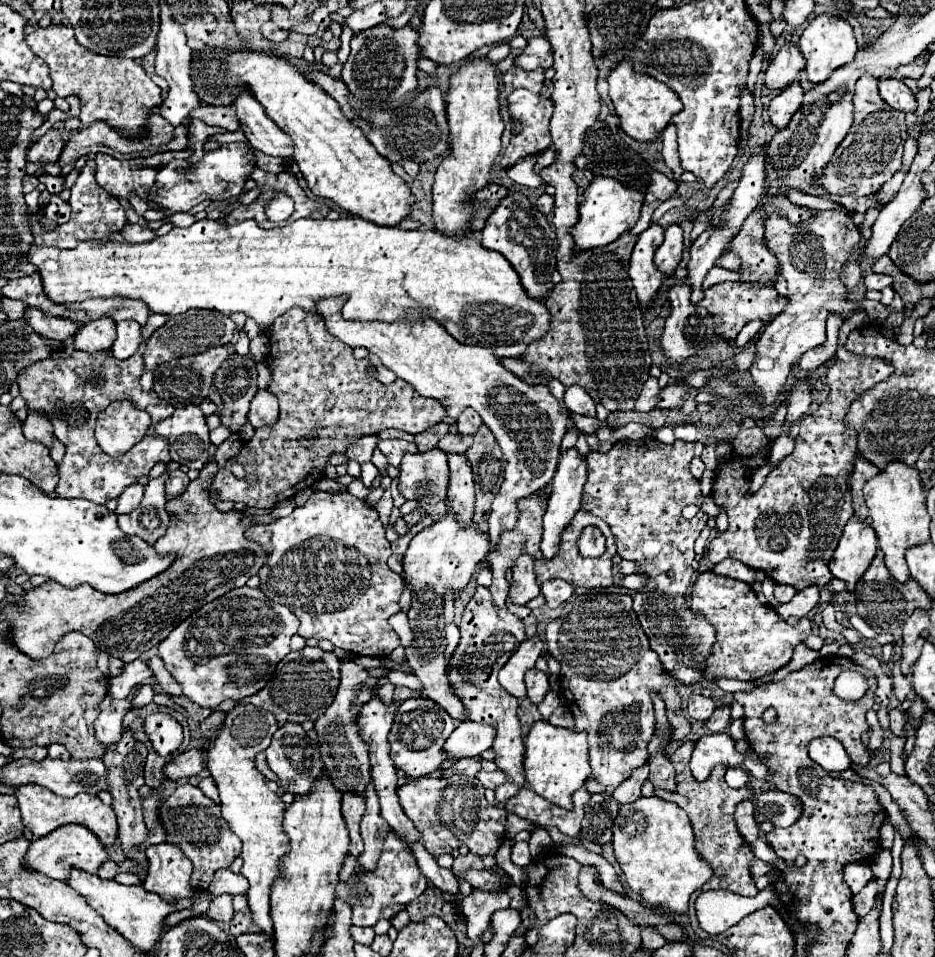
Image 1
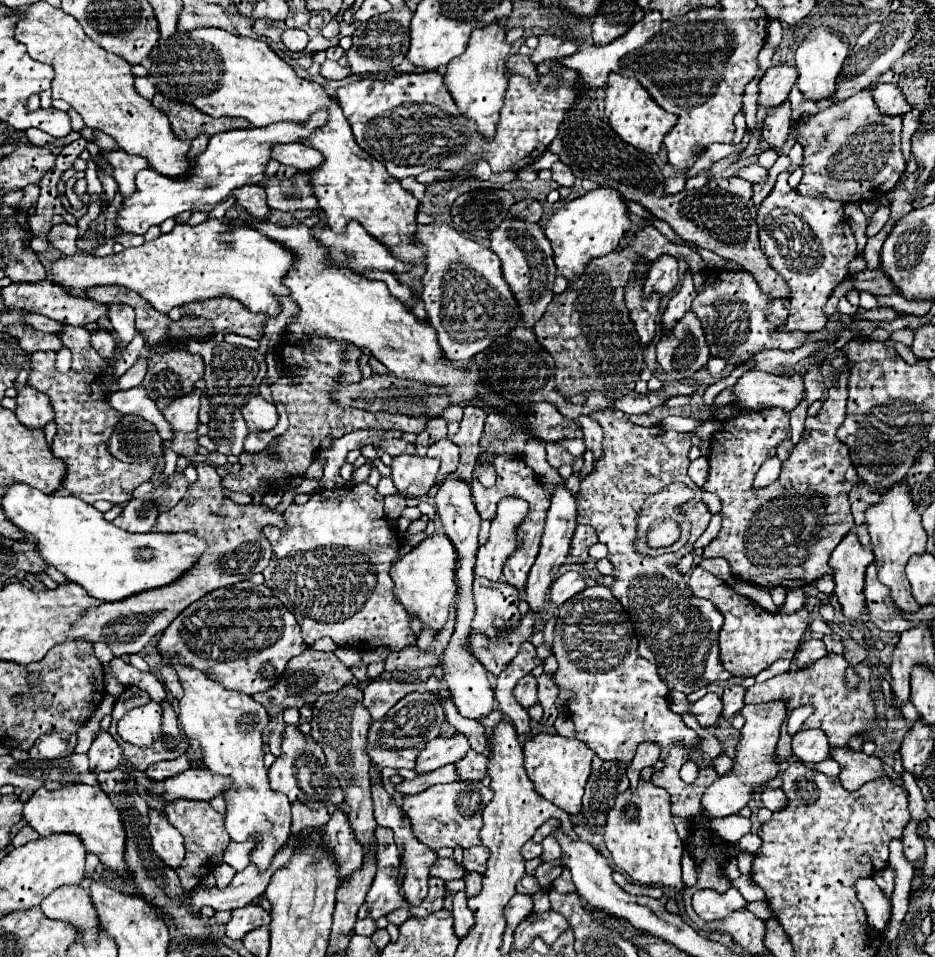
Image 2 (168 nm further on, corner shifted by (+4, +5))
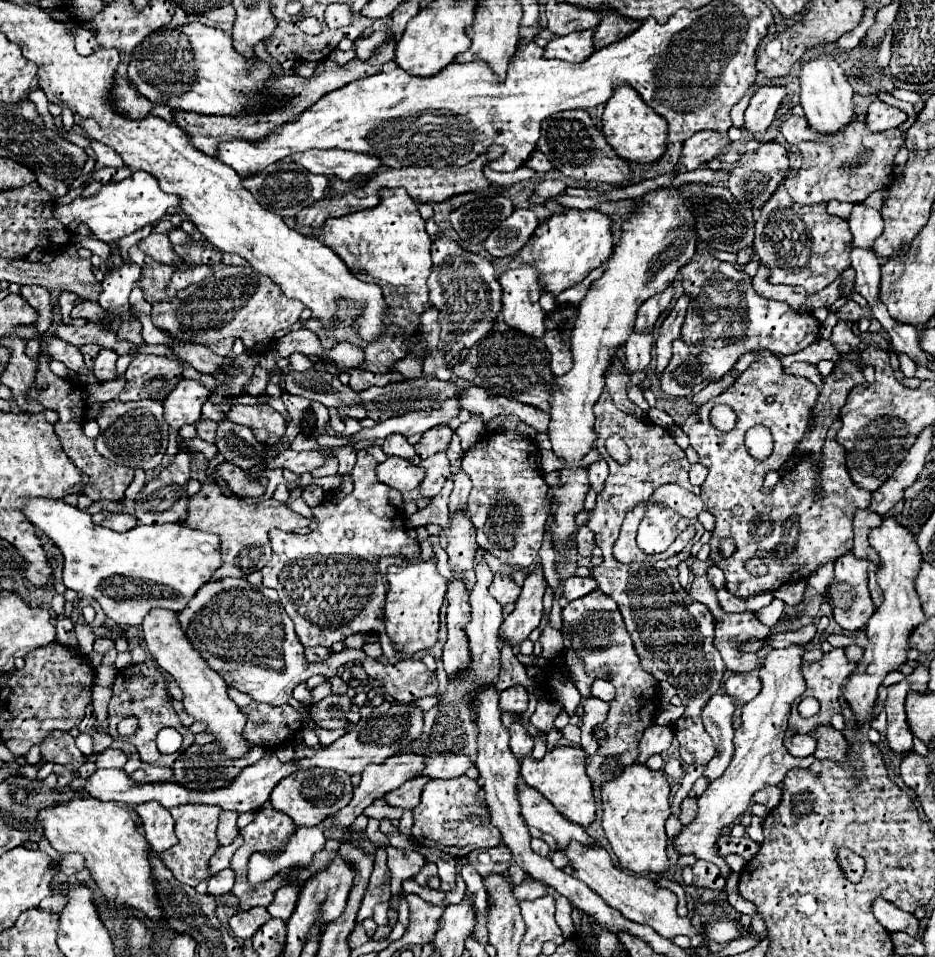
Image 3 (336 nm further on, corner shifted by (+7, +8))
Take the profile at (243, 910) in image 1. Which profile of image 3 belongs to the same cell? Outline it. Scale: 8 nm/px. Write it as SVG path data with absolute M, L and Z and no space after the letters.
M254 907L250 911L244 911L244 913L236 913L232 919L230 919L230 929L234 933L234 937L238 939L252 939L254 933L268 921L272 919L270 913L264 909L264 907Z

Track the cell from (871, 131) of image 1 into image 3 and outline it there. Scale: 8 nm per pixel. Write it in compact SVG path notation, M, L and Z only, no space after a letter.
M796 115L784 121L780 129L784 139L796 145L802 153L802 167L798 175L784 181L786 191L800 205L828 203L832 199L862 203L870 193L886 189L894 181L892 157L902 145L902 133L898 129L890 129L886 133L870 133L864 125L864 119L856 117L844 129L844 133L836 133L834 137L822 137L806 125L806 117Z

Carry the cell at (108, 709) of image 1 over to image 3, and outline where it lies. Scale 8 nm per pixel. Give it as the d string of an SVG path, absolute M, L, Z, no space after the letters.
M106 749L106 751L102 751L102 753L98 755L96 767L118 767L118 769L122 769L126 761L128 761L128 757L126 757L124 751Z

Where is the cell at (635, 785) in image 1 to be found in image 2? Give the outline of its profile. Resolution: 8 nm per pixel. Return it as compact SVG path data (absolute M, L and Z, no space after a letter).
M641 744L641 748L637 748L637 754L635 758L631 760L629 768L627 768L627 778L629 778L629 784L631 784L631 792L637 790L637 780L639 780L639 772L645 768L645 766L653 766L657 760L659 760L659 748L657 744Z

